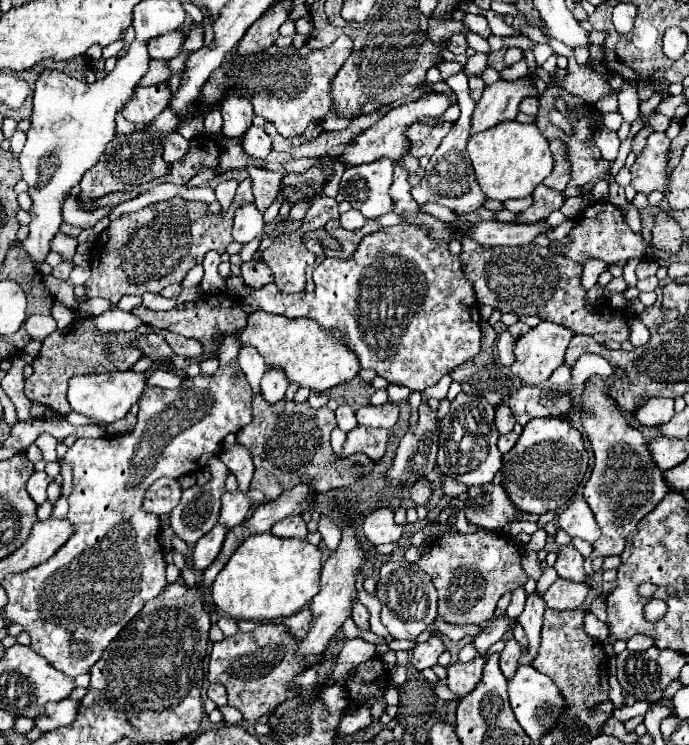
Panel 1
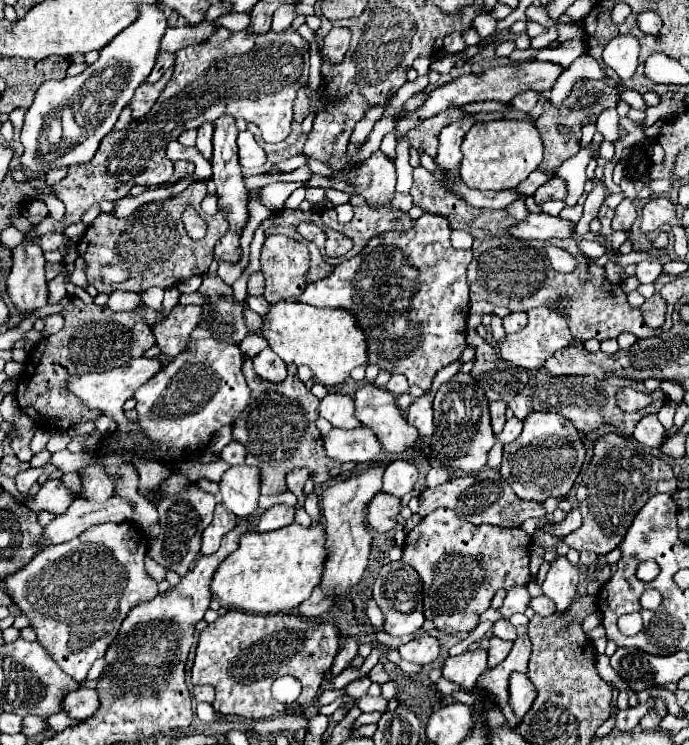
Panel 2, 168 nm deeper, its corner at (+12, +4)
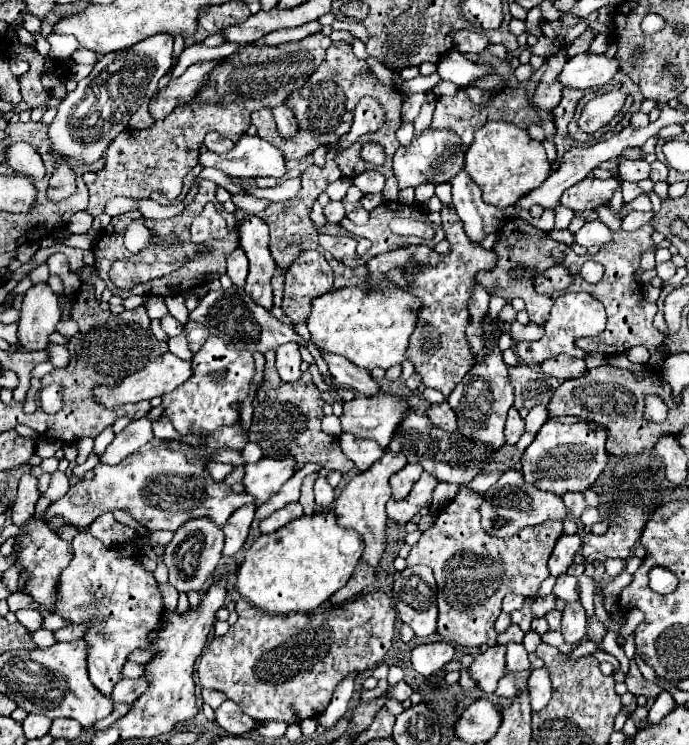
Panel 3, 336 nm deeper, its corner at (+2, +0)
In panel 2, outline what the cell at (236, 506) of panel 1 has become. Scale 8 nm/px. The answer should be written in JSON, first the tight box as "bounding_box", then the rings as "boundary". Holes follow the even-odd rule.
{"bounding_box":[220,466,260,518],"boundary":[[[234,466],[220,480],[220,502],[238,518],[250,516],[258,508],[260,476],[252,466]]]}

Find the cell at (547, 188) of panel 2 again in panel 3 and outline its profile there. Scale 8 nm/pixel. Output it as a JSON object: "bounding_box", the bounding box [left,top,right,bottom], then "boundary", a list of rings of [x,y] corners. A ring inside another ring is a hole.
{"bounding_box":[562,176,620,212],"boundary":[[[588,176],[562,194],[562,204],[574,212],[596,210],[612,200],[612,194],[618,186],[620,182],[616,178],[598,180],[594,176]]]}

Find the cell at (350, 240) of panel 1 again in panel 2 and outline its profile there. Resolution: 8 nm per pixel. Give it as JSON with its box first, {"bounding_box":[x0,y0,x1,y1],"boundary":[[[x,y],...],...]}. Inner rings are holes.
{"bounding_box":[322,198,415,258],"boundary":[[[352,198],[354,204],[354,218],[348,224],[338,224],[336,220],[336,212],[324,212],[322,214],[322,222],[324,226],[342,232],[346,238],[352,240],[352,250],[344,256],[352,258],[356,256],[366,242],[382,232],[390,232],[390,230],[409,230],[414,226],[415,220],[412,220],[406,212],[396,210],[392,206],[384,206],[380,210],[372,210],[370,206],[364,206],[364,202],[360,202],[360,198]]]}

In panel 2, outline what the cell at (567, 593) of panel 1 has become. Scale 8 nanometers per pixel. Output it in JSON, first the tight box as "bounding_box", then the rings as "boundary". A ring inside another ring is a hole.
{"bounding_box":[530,596,556,616],"boundary":[[[538,596],[538,598],[532,598],[530,600],[530,606],[534,608],[534,612],[536,614],[540,614],[540,616],[548,616],[548,614],[552,614],[552,612],[556,612],[556,604],[548,598],[548,596]]]}

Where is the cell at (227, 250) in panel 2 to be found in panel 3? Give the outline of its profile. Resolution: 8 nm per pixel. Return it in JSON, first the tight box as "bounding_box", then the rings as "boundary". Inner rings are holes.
{"bounding_box":[226,248,248,288],"boundary":[[[236,248],[228,258],[226,258],[226,274],[230,276],[232,284],[236,288],[244,288],[246,284],[246,274],[248,274],[248,262],[246,262],[246,254],[242,248]]]}

